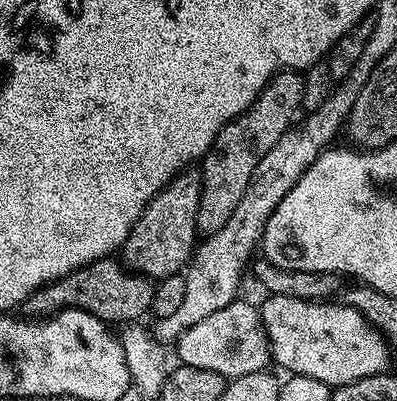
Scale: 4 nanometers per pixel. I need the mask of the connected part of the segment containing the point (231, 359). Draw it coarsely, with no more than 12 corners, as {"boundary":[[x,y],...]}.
{"boundary":[[242,300],[200,319],[177,360],[227,379],[272,358],[262,315]]}

